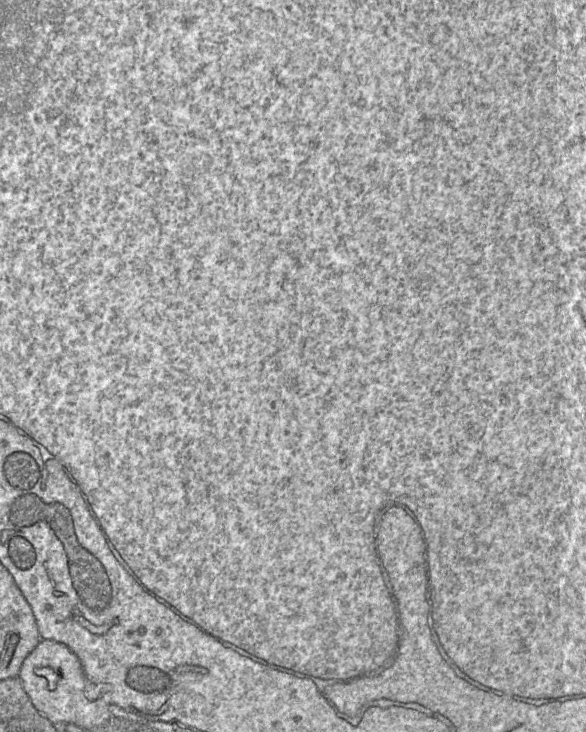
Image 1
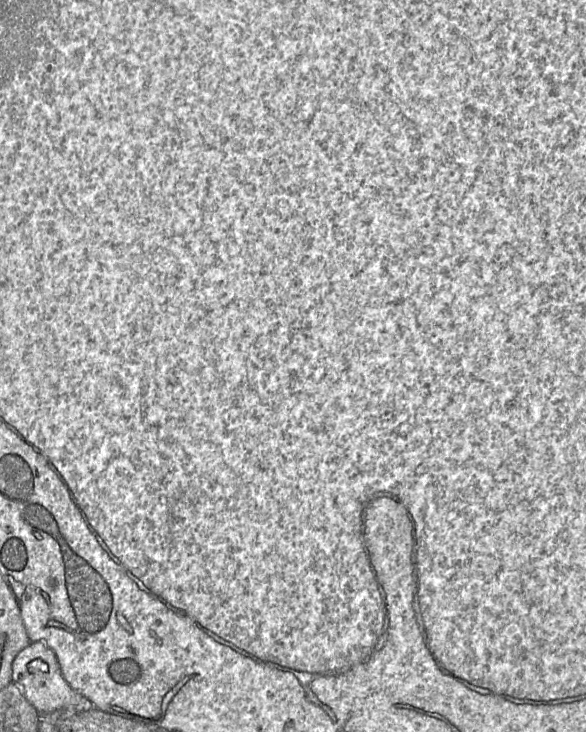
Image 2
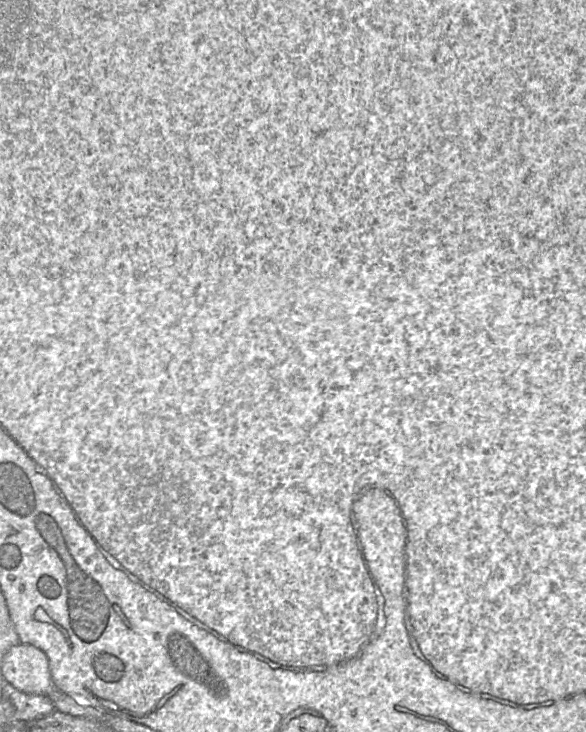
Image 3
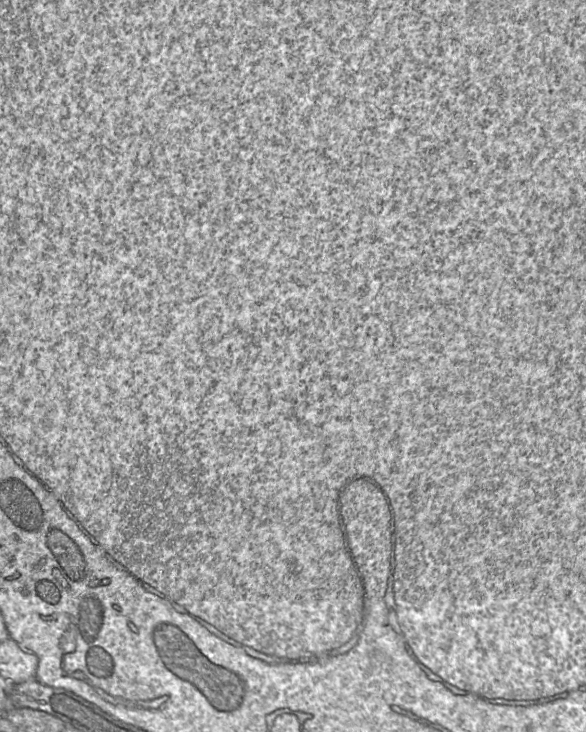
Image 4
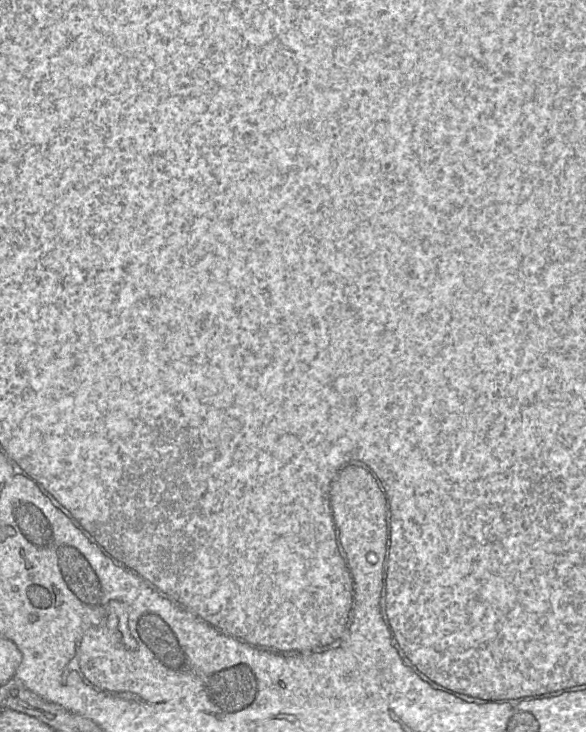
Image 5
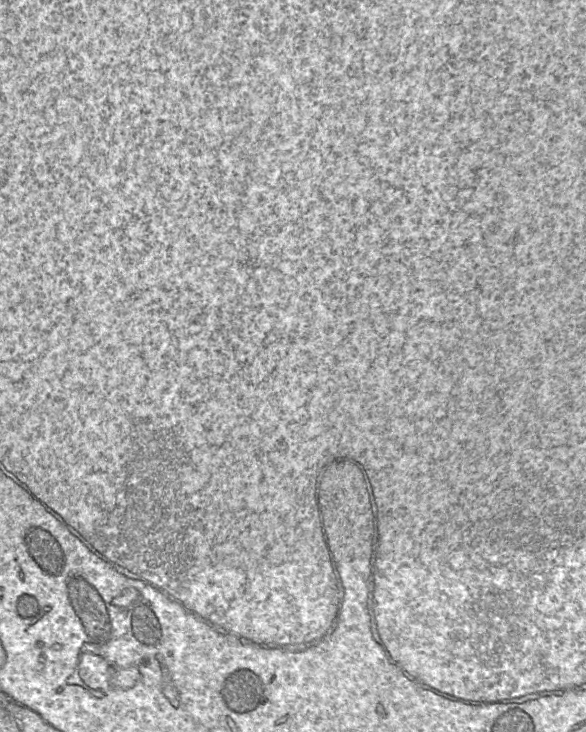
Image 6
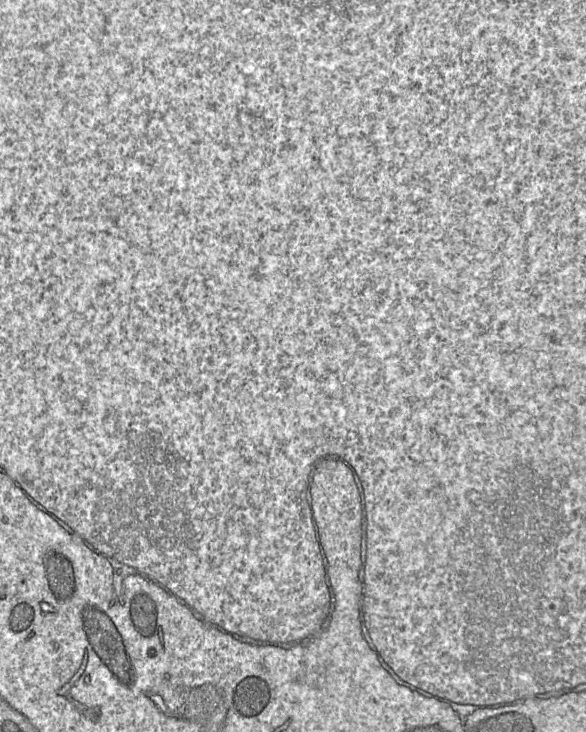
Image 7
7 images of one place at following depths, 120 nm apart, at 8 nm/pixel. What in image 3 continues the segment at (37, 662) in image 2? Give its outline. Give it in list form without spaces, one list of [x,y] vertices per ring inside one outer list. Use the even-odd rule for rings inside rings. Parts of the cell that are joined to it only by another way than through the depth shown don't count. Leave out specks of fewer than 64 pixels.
[[[16,644],[3,656],[3,678],[19,691],[47,695],[54,686],[47,655],[29,644]]]

